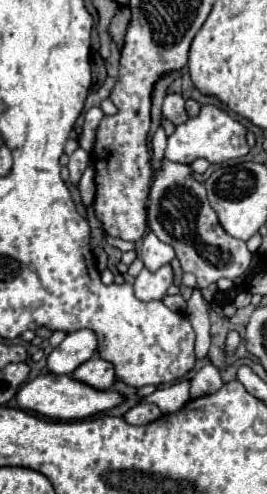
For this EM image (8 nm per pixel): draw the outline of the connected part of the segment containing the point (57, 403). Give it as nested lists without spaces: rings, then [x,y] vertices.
[[[43,374],[37,376],[35,380],[27,382],[19,392],[17,392],[17,404],[23,410],[37,412],[41,416],[53,418],[53,420],[83,420],[95,414],[101,414],[121,402],[121,394],[113,390],[95,390],[71,376],[57,376],[57,374]]]

